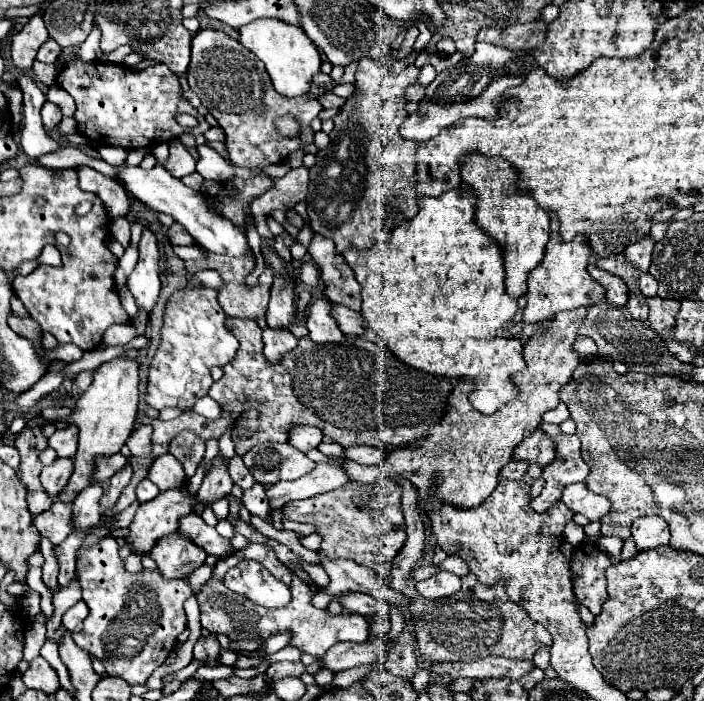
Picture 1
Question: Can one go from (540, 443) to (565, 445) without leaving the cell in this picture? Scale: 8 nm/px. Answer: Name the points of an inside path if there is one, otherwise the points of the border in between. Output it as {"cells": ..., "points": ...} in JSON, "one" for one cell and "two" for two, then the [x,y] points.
{"cells":"two","points":[[543,469],[546,466],[549,466],[554,461],[555,458],[554,445],[552,444],[550,437]]}

